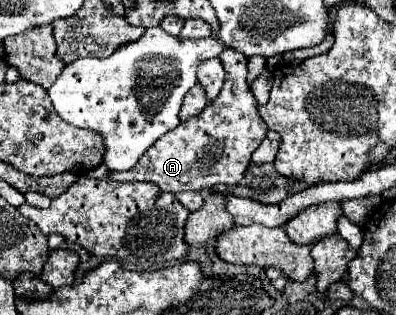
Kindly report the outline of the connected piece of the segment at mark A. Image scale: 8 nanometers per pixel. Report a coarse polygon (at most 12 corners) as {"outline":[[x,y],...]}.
{"outline":[[223,50],[219,98],[115,182],[165,192],[241,182],[267,134],[247,58]]}

